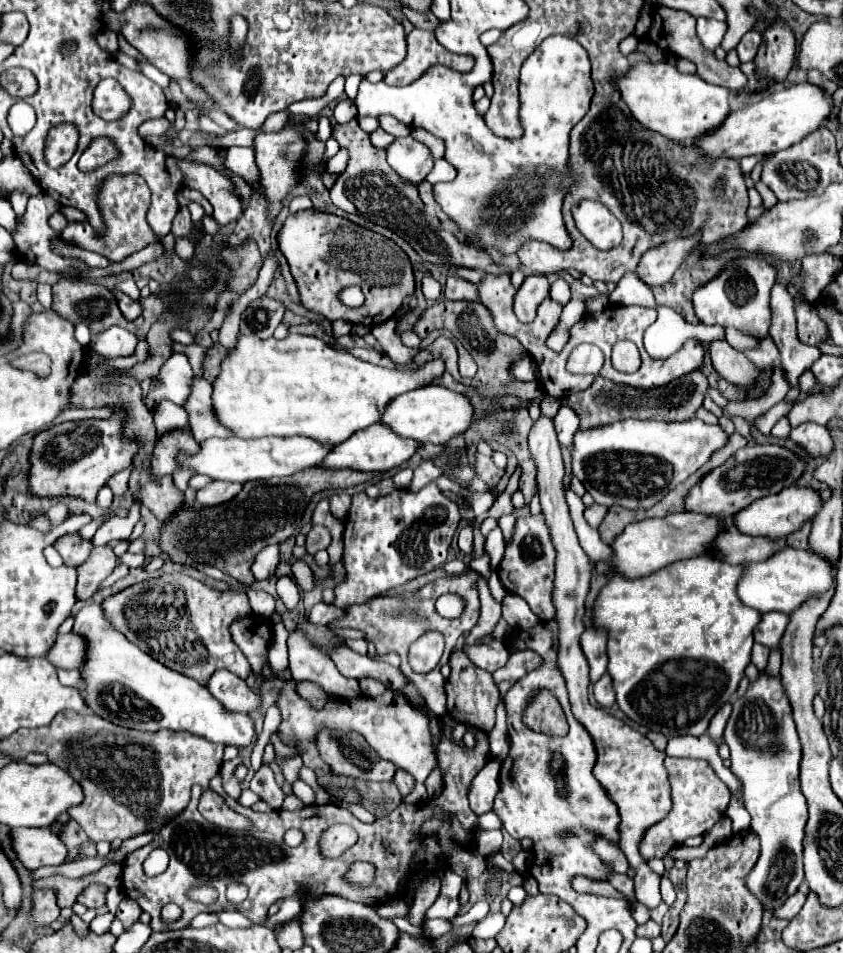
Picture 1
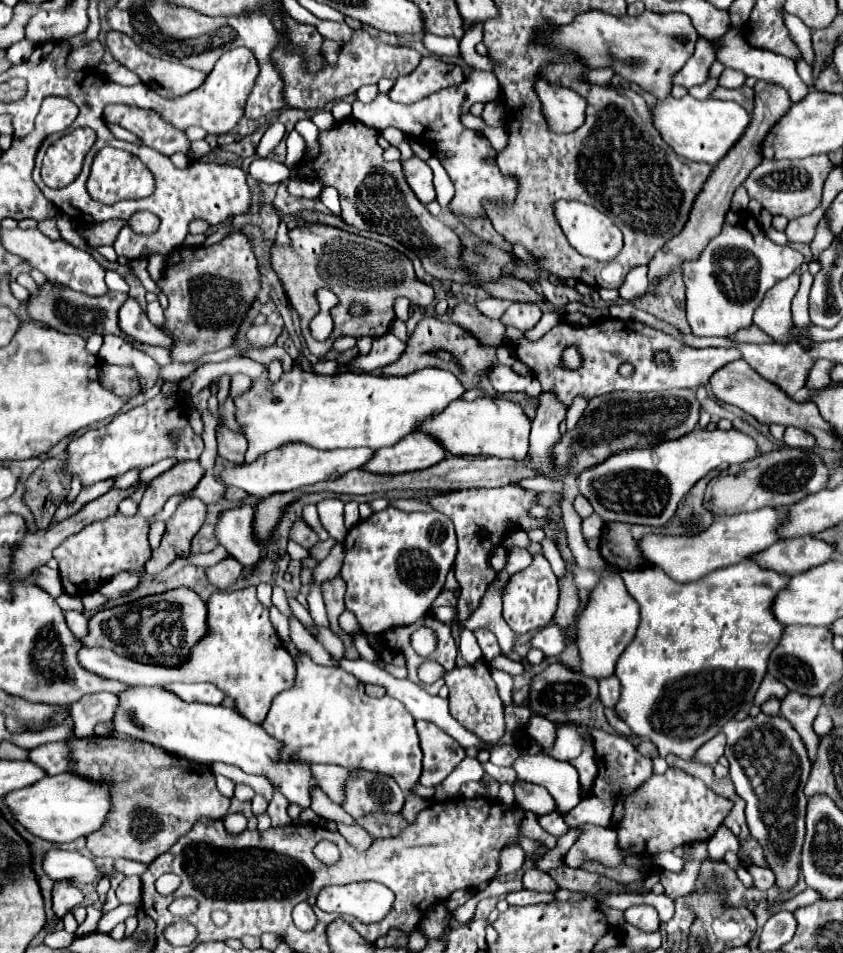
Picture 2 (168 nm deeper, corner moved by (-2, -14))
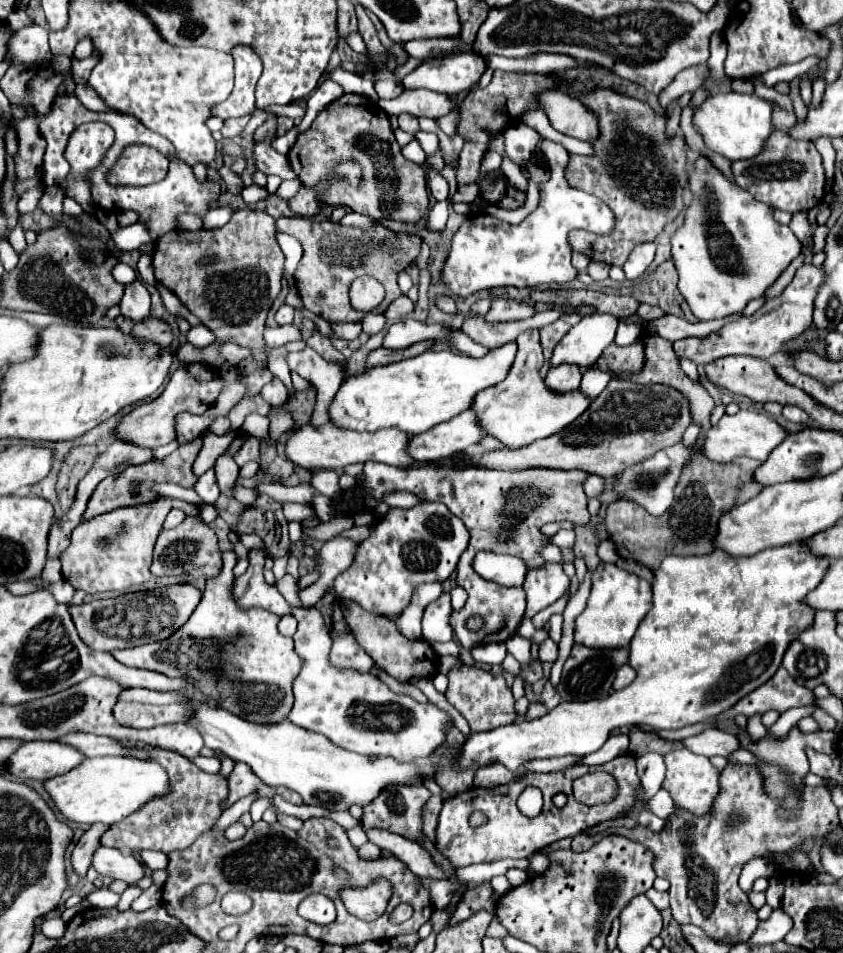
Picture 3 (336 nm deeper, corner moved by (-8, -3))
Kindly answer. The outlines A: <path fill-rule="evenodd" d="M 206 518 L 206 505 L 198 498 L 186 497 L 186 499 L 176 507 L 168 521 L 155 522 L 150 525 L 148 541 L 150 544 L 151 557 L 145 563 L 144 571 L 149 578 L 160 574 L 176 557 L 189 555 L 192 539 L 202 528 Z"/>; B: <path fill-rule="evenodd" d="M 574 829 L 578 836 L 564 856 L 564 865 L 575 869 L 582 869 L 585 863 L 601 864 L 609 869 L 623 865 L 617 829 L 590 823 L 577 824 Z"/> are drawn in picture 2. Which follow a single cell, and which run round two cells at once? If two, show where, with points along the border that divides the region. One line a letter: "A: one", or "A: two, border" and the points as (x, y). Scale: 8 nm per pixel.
A: two, border (166, 521), (158, 546), (151, 550)
B: one

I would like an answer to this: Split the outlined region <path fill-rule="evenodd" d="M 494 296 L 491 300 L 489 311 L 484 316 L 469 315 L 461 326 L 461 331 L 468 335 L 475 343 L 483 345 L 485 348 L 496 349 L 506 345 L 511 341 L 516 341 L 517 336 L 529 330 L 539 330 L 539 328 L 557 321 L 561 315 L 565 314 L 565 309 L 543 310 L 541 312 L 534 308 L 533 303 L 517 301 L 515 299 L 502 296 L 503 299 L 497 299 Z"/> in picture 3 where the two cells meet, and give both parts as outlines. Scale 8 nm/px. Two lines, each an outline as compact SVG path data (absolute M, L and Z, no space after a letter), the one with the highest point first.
M494 296L491 300L489 311L484 315L484 319L489 323L501 323L509 321L525 320L532 317L537 309L533 303L517 301L515 299L502 296L503 299L497 299Z
M565 309L536 311L529 319L501 323L489 323L484 316L469 315L460 330L475 343L483 345L488 350L496 349L506 343L516 341L517 336L523 332L539 330L557 321L565 312Z

